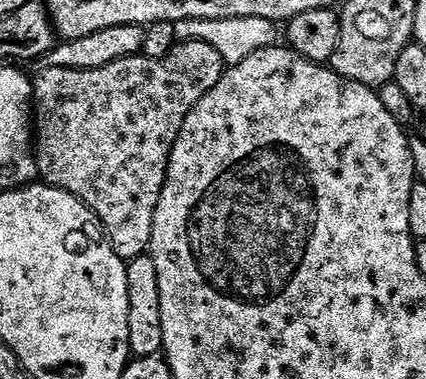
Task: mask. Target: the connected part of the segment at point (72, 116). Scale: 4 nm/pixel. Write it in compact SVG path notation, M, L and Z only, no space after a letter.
M184 40L175 45L175 48L169 55L160 60L145 58L144 56L130 56L121 58L117 62L109 62L109 66L101 66L97 70L69 70L68 68L49 68L44 67L43 73L33 80L33 132L37 137L37 143L34 145L35 161L39 163L39 176L48 184L55 188L65 190L73 194L83 203L89 211L94 212L95 216L103 225L103 231L107 233L107 239L111 241L113 250L124 262L144 255L150 249L151 235L153 234L153 218L157 210L159 196L163 193L163 187L167 181L167 164L171 161L171 151L181 134L181 126L185 126L185 118L221 82L225 71L225 65L221 54L213 50L208 42L200 40Z

